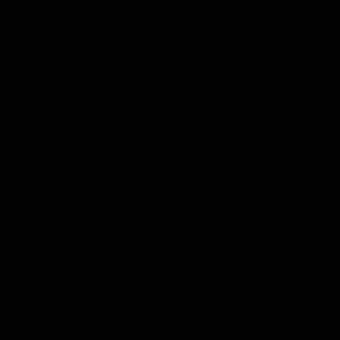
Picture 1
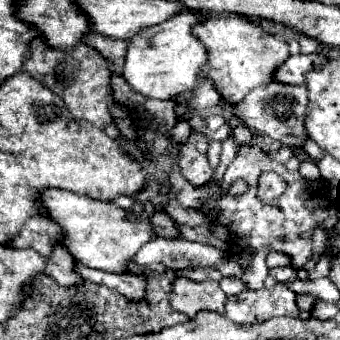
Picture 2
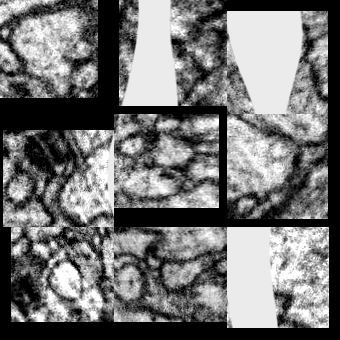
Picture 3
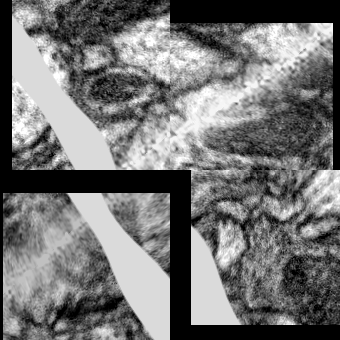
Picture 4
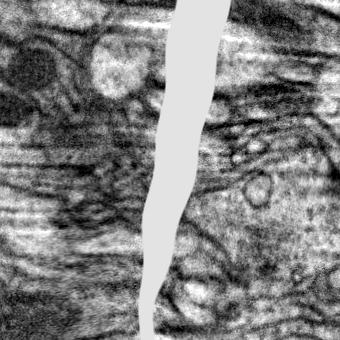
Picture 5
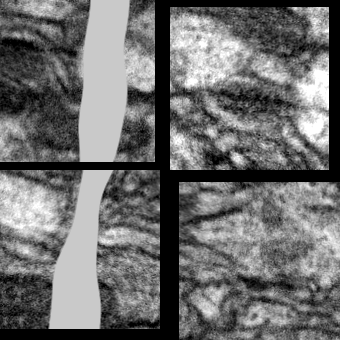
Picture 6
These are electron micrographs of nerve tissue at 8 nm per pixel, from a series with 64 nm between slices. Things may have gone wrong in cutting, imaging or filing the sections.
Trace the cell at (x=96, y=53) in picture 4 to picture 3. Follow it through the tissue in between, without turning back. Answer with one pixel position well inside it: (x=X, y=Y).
(x=0, y=53)

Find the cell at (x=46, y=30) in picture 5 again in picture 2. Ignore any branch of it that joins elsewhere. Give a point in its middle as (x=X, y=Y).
(x=114, y=51)

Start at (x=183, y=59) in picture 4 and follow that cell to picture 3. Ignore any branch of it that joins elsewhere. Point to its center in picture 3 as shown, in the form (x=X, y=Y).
(x=48, y=43)

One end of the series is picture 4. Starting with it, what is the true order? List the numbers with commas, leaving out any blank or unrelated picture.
4, 6, 5, 2, 3

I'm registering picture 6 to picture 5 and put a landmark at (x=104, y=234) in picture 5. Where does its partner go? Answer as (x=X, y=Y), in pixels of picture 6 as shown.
(x=110, y=228)

